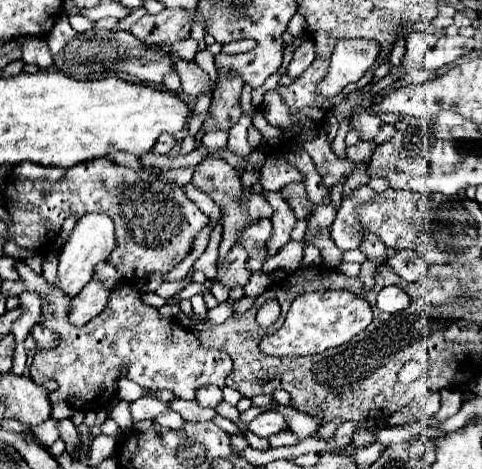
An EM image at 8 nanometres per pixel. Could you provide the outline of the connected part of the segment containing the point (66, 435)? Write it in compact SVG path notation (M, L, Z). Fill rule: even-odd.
M58 419L58 433L60 433L60 439L66 443L66 449L74 449L76 443L78 443L78 431L74 427L74 423L70 419Z

